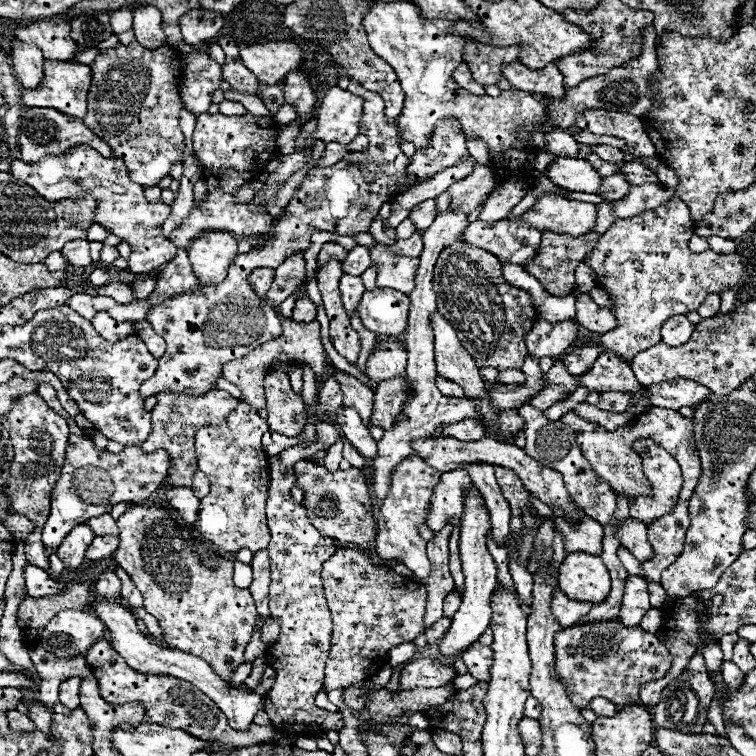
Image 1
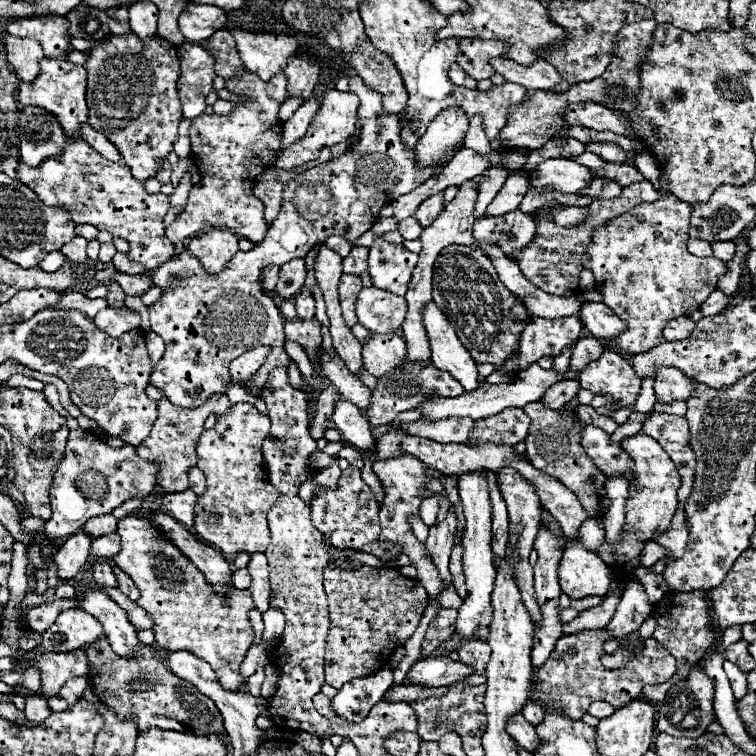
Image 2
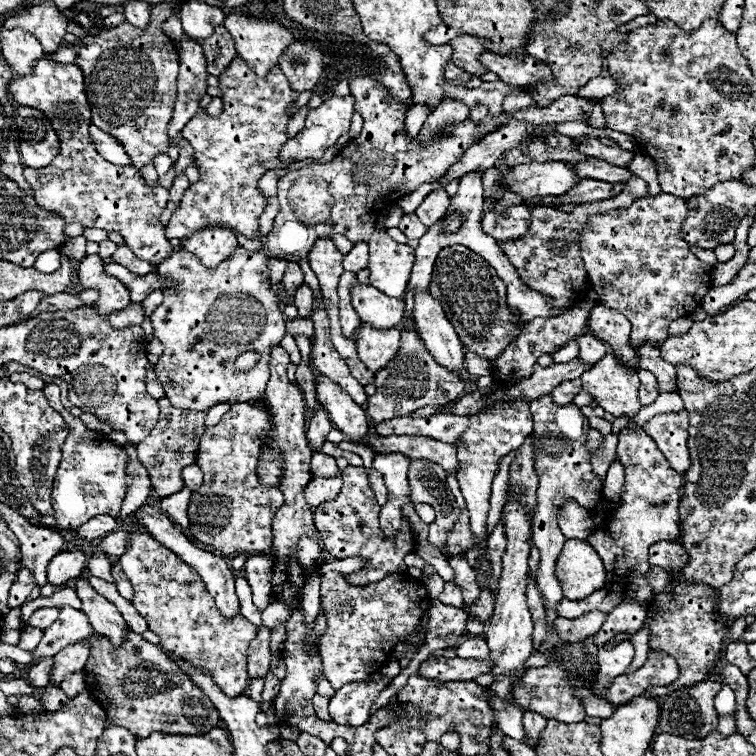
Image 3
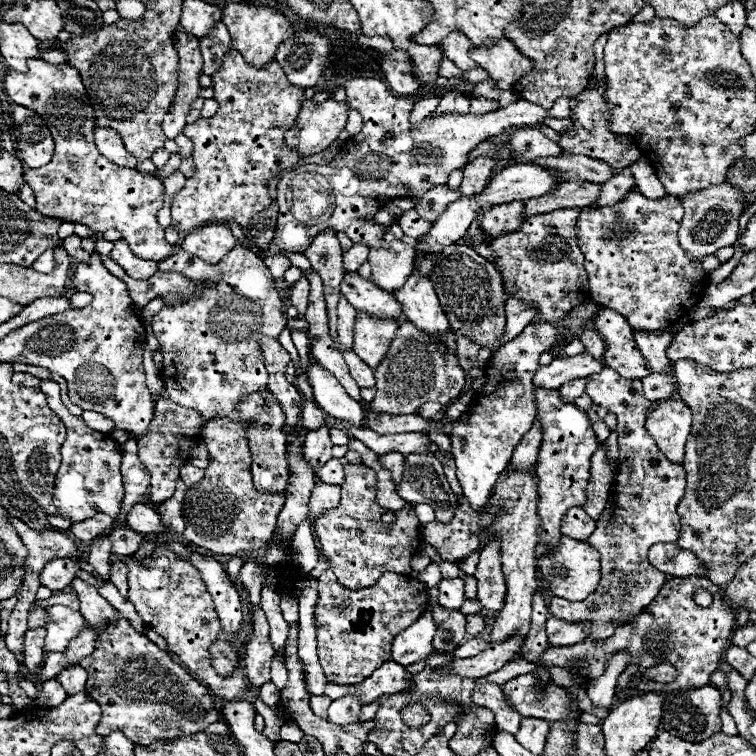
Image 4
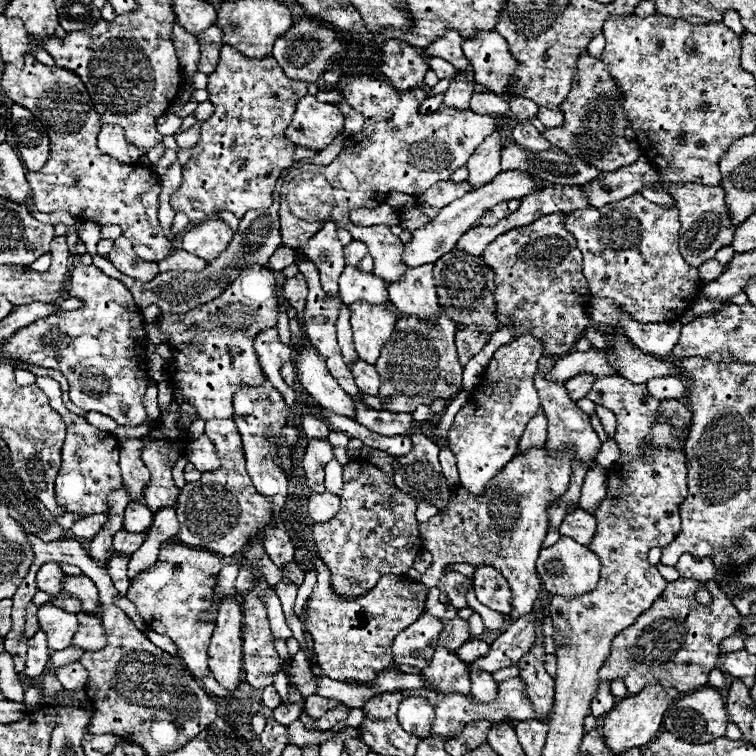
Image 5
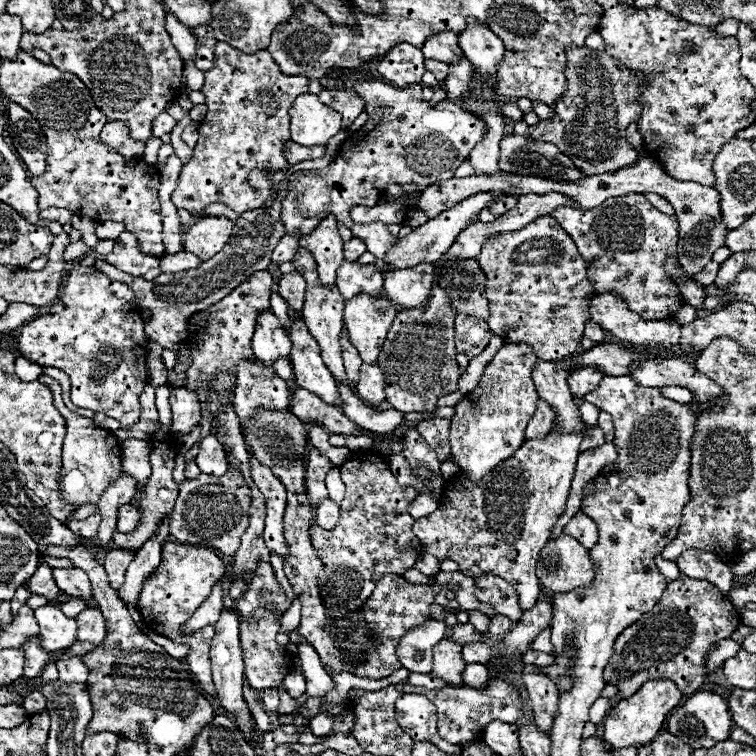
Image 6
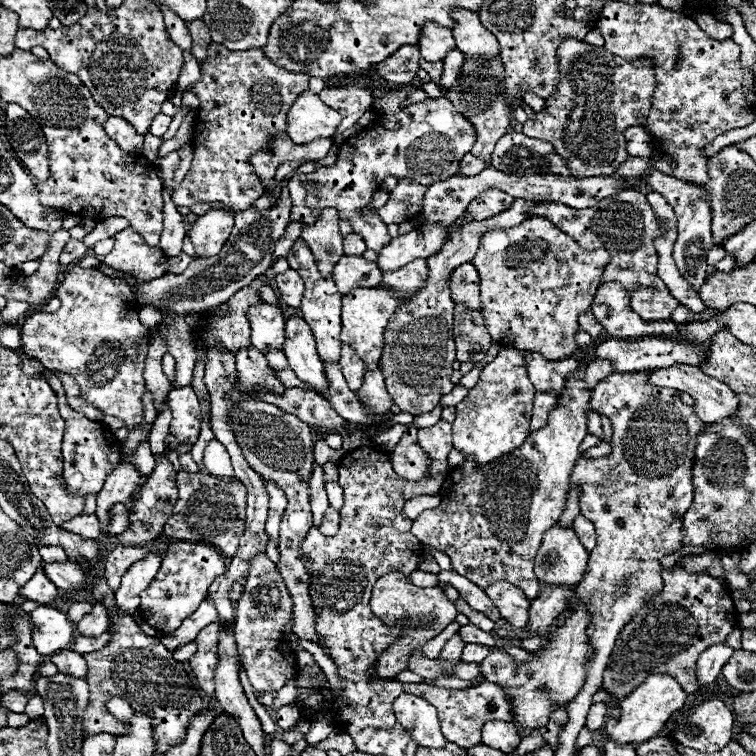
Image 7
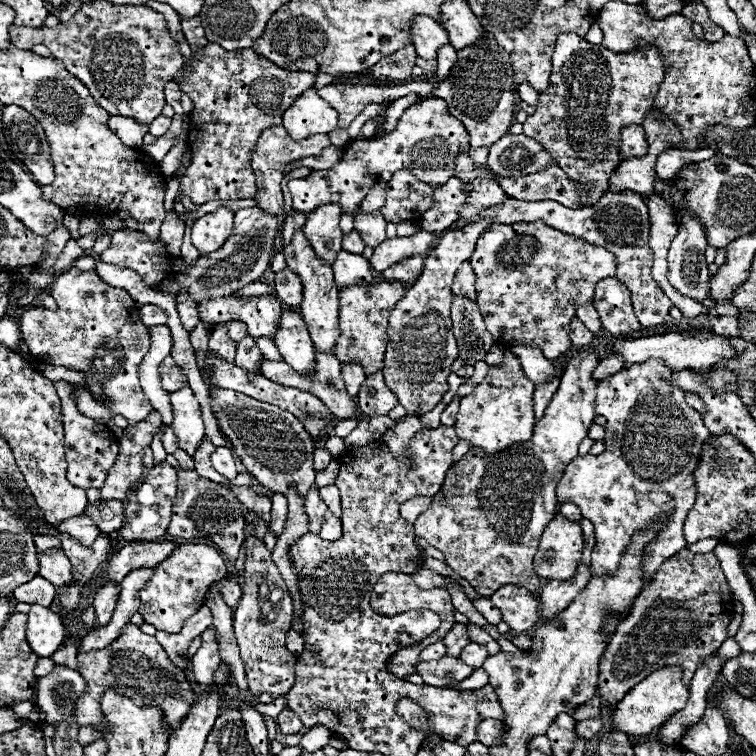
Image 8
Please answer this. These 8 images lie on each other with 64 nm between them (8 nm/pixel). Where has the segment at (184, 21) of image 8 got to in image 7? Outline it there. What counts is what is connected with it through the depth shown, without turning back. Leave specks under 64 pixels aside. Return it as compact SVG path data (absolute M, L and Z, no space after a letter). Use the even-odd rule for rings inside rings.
M194 20L190 24L186 24L190 36L192 36L192 54L196 56L198 62L202 62L202 58L206 58L206 50L208 50L208 44L212 42L210 40L210 32L206 28L206 24L202 20Z

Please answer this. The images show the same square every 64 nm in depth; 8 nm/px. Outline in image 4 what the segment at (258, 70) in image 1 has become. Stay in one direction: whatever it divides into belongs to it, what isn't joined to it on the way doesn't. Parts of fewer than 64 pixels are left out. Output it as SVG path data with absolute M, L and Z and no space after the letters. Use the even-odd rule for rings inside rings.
M230 2L222 8L222 24L230 32L232 48L238 50L250 64L264 66L274 58L278 44L292 36L292 26L286 16L272 6L254 6L244 2Z

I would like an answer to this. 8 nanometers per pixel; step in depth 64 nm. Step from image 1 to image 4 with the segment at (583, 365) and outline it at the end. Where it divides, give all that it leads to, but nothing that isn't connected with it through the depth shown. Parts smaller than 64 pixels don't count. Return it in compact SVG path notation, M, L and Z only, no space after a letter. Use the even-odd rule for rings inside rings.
M584 330L580 340L584 342L586 346L586 352L594 358L602 358L604 352L606 352L606 346L604 346L604 340L600 338L600 334L596 330Z

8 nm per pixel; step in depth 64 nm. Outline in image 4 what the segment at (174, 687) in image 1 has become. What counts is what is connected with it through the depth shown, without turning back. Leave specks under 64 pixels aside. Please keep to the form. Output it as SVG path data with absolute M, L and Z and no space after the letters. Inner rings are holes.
M120 612L116 620L100 632L98 648L86 656L80 666L88 670L86 694L102 708L96 728L100 736L122 730L134 744L148 746L156 740L172 742L182 736L198 734L220 720L210 690L194 680L168 652L136 632Z

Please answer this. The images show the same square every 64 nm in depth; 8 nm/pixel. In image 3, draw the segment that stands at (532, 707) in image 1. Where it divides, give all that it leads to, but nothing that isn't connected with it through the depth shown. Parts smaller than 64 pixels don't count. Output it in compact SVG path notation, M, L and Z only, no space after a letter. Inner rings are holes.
M526 712L524 714L524 732L526 732L526 744L530 748L538 748L538 740L540 740L540 734L542 730L546 728L546 718L538 716L538 714L532 714L532 712Z

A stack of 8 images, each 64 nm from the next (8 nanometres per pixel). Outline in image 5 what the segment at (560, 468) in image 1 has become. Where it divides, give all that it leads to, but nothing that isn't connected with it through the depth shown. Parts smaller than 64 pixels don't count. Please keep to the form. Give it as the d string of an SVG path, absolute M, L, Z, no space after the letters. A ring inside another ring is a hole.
M546 356L540 358L538 370L536 370L536 376L534 376L534 384L538 388L542 408L544 408L546 416L548 416L548 442L546 442L546 448L548 450L572 448L574 450L574 462L572 462L572 480L570 480L570 486L568 486L566 494L558 500L558 504L550 506L550 528L558 528L562 524L562 518L566 514L568 504L578 504L580 488L582 488L582 482L584 482L584 476L586 476L586 466L584 464L588 464L600 450L600 440L598 440L596 432L590 426L590 418L576 406L574 400L570 400L564 384L546 380L546 374L554 368L554 364L556 364L556 358L546 358Z

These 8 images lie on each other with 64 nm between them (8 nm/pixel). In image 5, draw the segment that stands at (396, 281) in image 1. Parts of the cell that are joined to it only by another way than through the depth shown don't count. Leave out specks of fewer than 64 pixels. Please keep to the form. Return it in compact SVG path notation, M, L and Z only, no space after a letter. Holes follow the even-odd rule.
M368 78L350 82L344 88L346 102L364 114L364 126L358 134L348 136L342 152L338 154L338 158L332 164L328 164L328 166L306 164L298 170L292 170L284 178L282 194L280 194L280 224L282 224L280 232L282 232L284 244L298 248L302 242L306 242L310 236L314 236L314 232L318 232L318 228L322 228L322 224L332 220L332 222L336 222L338 228L346 228L354 240L362 240L368 246L369 254L372 254L372 258L374 258L373 272L376 276L390 282L390 280L398 280L398 276L402 276L402 272L406 272L406 266L402 264L404 243L391 232L390 227L385 224L361 227L352 224L348 214L356 208L374 208L374 206L382 204L386 200L388 192L392 192L392 190L406 192L406 194L422 194L426 188L430 188L430 184L436 184L440 180L450 180L452 172L466 164L466 160L470 158L470 152L474 152L474 148L478 148L478 144L486 136L490 136L490 132L494 132L494 128L500 122L504 122L502 118L498 120L492 116L482 116L482 114L474 114L472 110L458 110L458 108L438 108L436 112L420 114L422 100L418 100L414 92L420 92L420 88L410 90L410 92L398 92L382 80L368 80ZM522 98L512 100L512 102L510 102L510 108L512 108L512 120L516 118L516 122L524 122L524 120L528 120L530 116L536 116L536 114L538 114L538 106L536 106L534 102L522 100ZM382 110L388 110L388 112L382 112ZM316 174L324 176L326 182L316 182ZM306 190L314 190L314 192L306 192ZM174 250L174 254L162 258L158 262L158 266L160 266L160 272L170 272L170 270L200 272L200 268L206 268L206 262L198 260L198 256L194 256L194 254L186 252L186 250ZM246 266L238 280L226 288L214 302L190 310L182 320L166 316L160 324L162 332L170 338L168 346L172 358L166 364L166 374L174 394L190 400L202 420L230 418L232 394L244 382L258 386L264 382L264 372L254 352L254 338L266 326L276 326L278 318L276 282L268 268Z

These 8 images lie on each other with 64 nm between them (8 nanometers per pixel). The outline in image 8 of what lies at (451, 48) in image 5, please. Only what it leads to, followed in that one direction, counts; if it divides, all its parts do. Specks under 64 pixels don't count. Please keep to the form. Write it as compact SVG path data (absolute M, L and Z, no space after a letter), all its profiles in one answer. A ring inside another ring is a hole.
M414 16L410 28L412 28L412 44L416 48L416 54L426 60L434 60L438 48L450 42L444 28L440 28L436 20L430 20L428 16Z

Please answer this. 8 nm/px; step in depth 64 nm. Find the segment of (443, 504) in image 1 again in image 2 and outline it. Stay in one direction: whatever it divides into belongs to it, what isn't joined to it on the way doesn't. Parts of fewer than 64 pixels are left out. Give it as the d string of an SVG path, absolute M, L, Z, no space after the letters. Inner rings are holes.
M444 475L442 477L442 486L444 486L444 494L448 496L448 499L450 499L451 504L454 506L457 506L460 503L460 497L458 494L458 480L460 478L460 475L452 475L452 476L446 476ZM434 498L422 500L422 504L420 504L420 518L424 520L426 526L432 526L436 522L436 514L438 514L438 502Z

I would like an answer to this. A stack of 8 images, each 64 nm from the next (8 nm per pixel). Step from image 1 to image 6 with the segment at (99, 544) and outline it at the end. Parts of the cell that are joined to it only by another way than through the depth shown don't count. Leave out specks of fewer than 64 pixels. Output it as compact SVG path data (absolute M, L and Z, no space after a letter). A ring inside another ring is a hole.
M164 440L160 444L152 444L152 450L150 450L150 464L152 464L152 476L146 480L146 484L142 484L140 488L140 496L136 500L136 506L138 510L142 512L142 518L136 526L134 532L128 532L128 534L114 534L114 542L118 548L130 548L130 550L138 550L146 540L150 540L154 536L154 532L158 530L162 518L170 516L172 508L174 508L174 502L176 502L176 496L178 496L178 484L174 482L172 478L172 470L174 470L174 452L176 452L176 442L170 442L170 440Z

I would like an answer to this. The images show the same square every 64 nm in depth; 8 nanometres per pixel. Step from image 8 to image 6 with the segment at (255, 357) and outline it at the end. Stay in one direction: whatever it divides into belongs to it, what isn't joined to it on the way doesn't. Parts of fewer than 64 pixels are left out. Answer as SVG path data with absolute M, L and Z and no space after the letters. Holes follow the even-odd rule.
M254 358L254 362L240 362L238 364L238 382L236 382L236 394L234 394L234 410L242 424L250 422L252 416L262 408L280 408L286 410L286 402L290 402L290 388L288 382L284 382L276 372L272 372L262 360Z

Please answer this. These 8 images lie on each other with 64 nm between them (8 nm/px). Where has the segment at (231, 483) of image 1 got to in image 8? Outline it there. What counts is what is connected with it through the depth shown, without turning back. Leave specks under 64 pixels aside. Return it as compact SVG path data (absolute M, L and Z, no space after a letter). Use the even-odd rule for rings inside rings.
M178 472L178 494L174 500L174 514L168 526L168 534L176 538L204 538L220 546L226 560L236 562L240 546L244 542L244 518L240 516L240 502L236 496L220 484L202 478L196 472Z

